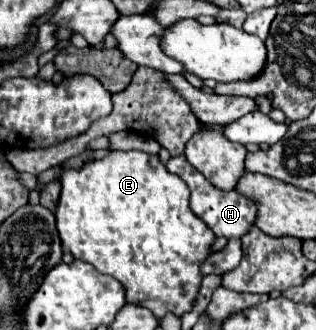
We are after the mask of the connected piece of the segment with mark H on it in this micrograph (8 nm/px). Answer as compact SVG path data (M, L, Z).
M175 156L167 162L167 170L177 174L191 190L191 210L217 234L217 236L225 236L225 238L241 238L243 234L247 234L251 230L251 226L255 224L257 218L257 206L251 198L239 194L237 190L225 192L215 188L209 180L205 180L205 176L193 168L185 156Z

